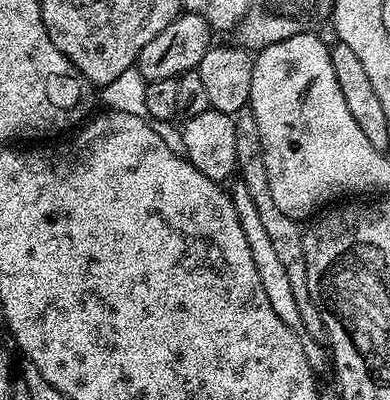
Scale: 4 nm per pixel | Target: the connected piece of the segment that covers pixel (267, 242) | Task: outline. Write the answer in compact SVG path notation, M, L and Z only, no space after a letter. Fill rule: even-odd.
M239 179L233 180L230 185L230 196L234 203L234 211L238 211L238 223L242 223L242 232L246 235L246 244L250 247L250 255L254 259L254 268L258 270L258 279L262 283L262 291L266 291L266 299L270 302L270 308L274 315L294 331L298 343L302 343L302 351L306 351L306 359L313 371L328 369L330 357L325 346L321 342L315 341L307 331L304 330L302 314L298 312L298 302L294 300L294 287L290 283L290 274L286 267L278 260L278 254L274 251L274 243L270 240L270 235L266 232L266 227L262 224L262 219L258 216L258 207L254 207L254 199L250 196L250 187Z

